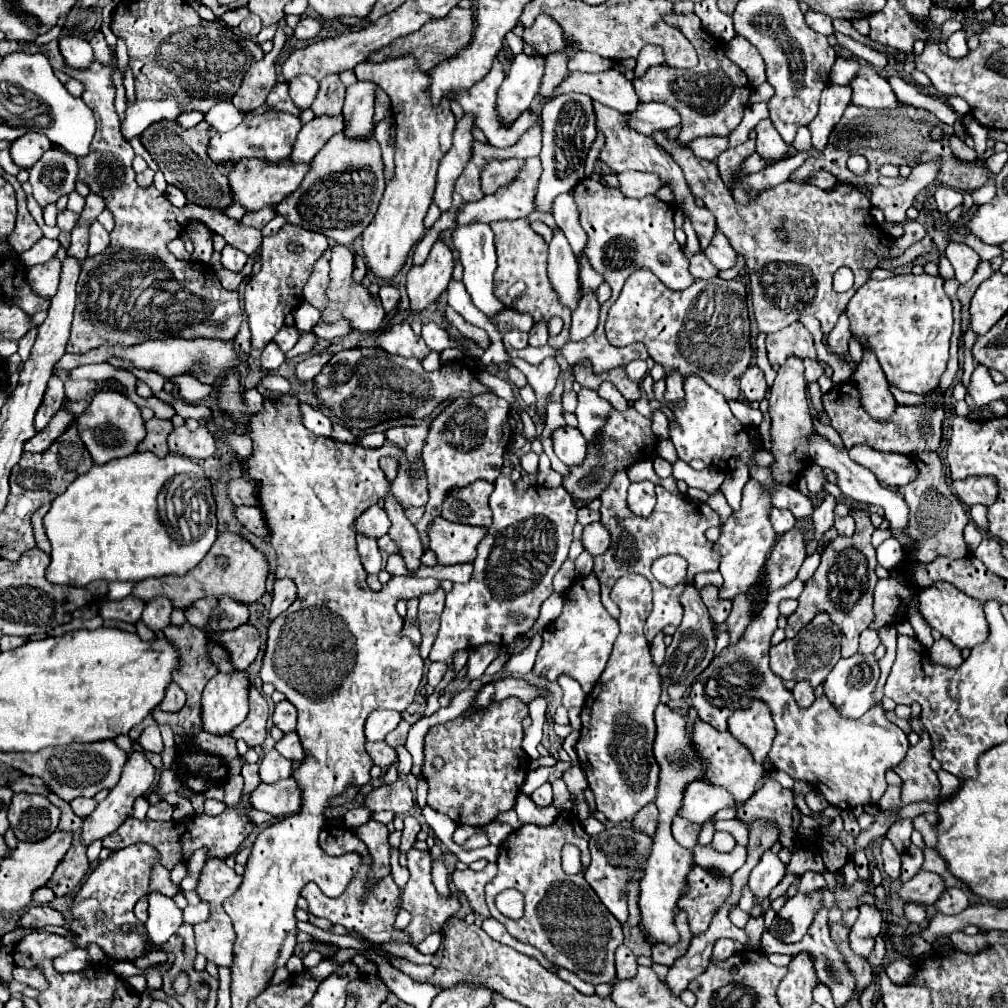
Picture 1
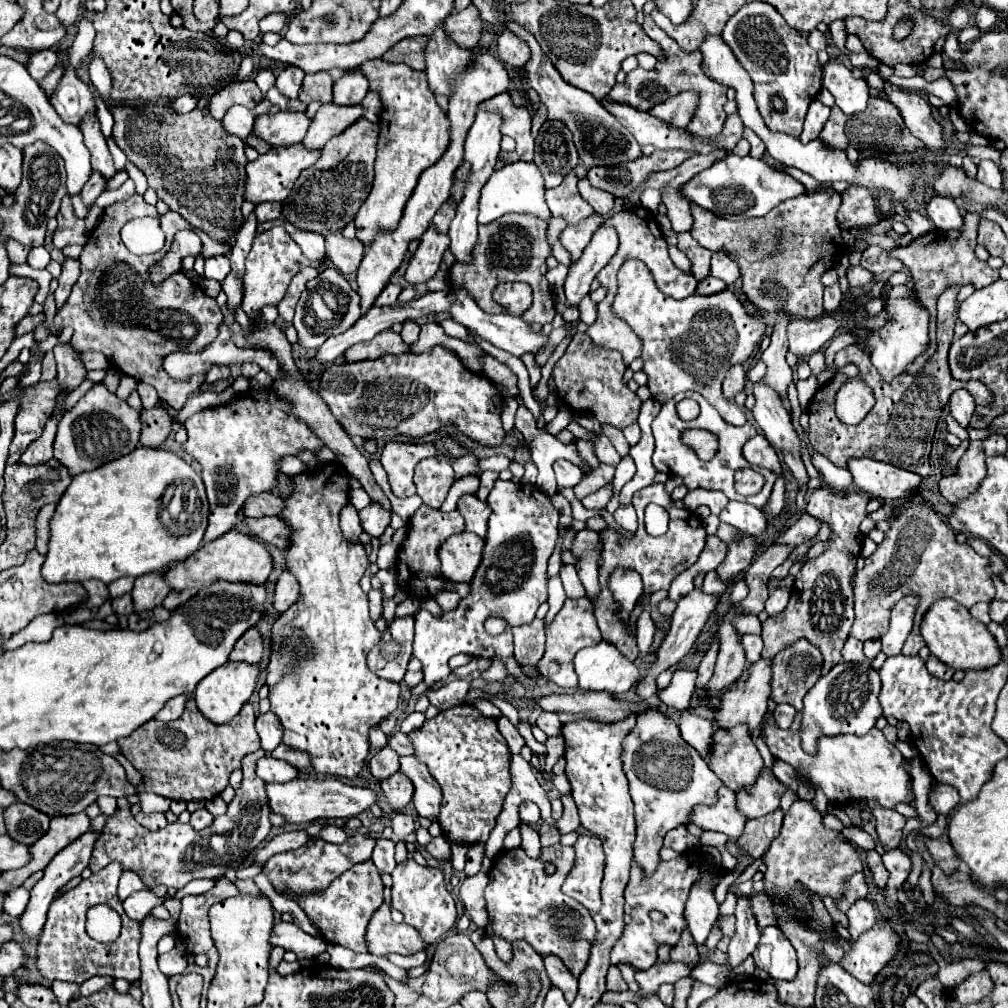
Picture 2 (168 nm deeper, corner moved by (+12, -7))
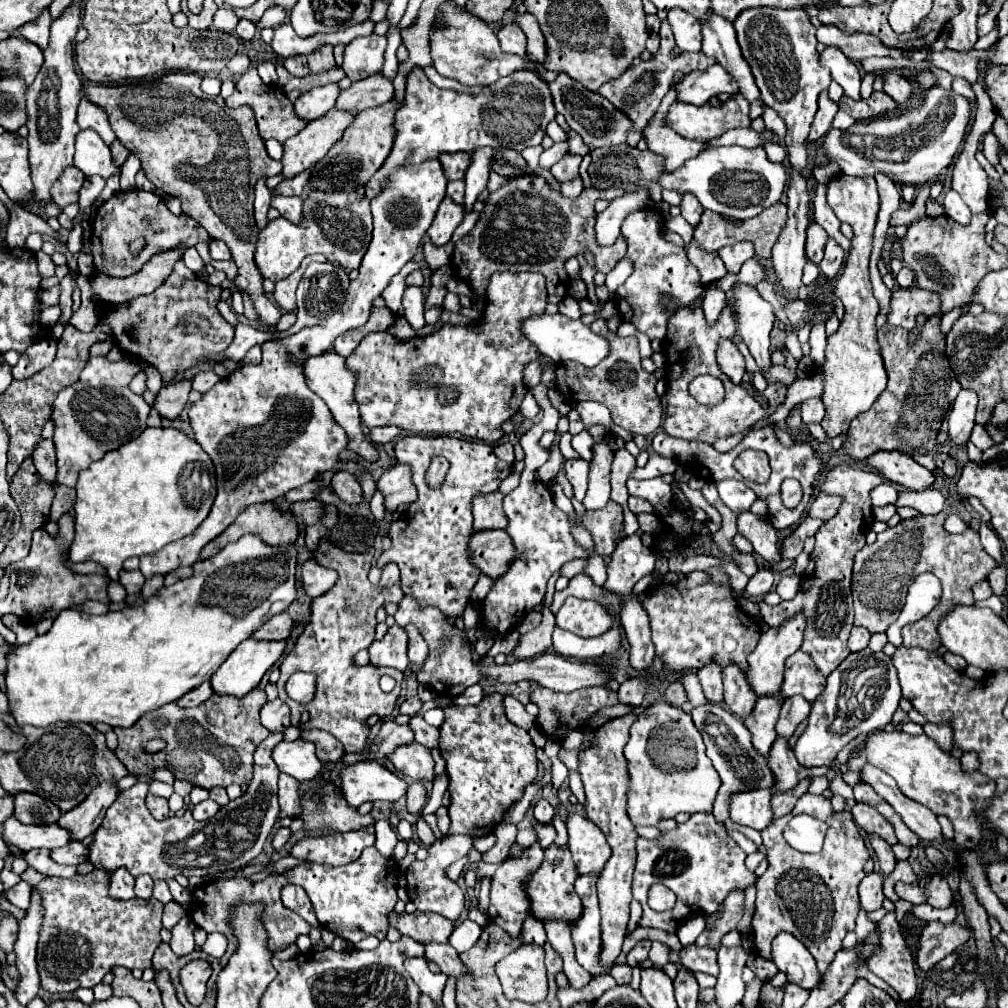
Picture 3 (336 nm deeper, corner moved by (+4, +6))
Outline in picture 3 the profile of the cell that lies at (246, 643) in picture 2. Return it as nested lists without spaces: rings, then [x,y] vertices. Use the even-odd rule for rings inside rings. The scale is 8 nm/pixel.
[[[280,612],[276,616],[272,616],[270,620],[266,620],[258,632],[252,634],[252,638],[256,640],[286,640],[290,630],[292,630],[292,618],[286,612]]]

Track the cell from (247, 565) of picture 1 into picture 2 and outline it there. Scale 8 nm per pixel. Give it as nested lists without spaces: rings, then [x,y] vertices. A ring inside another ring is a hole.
[[[232,529],[232,531],[224,533],[222,537],[218,537],[216,541],[202,545],[202,549],[196,551],[196,555],[190,555],[186,561],[172,565],[166,571],[166,581],[176,591],[182,591],[186,587],[196,587],[196,589],[208,587],[216,579],[226,579],[230,583],[238,583],[238,581],[242,581],[242,583],[266,583],[270,571],[272,571],[272,555],[264,547],[264,543],[260,543],[256,537],[252,537],[248,533]]]

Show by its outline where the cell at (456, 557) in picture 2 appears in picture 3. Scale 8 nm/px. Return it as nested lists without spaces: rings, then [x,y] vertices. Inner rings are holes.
[[[478,530],[470,536],[470,562],[486,576],[498,578],[512,560],[512,540],[506,530]]]

